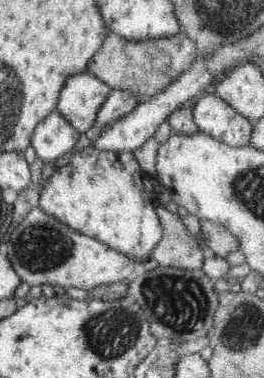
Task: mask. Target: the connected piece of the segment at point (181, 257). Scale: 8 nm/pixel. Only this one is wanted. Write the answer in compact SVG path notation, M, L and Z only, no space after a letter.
M159 204L156 215L162 225L163 235L152 251L160 266L198 270L203 267L203 252L194 235L190 234L179 215L171 214Z

